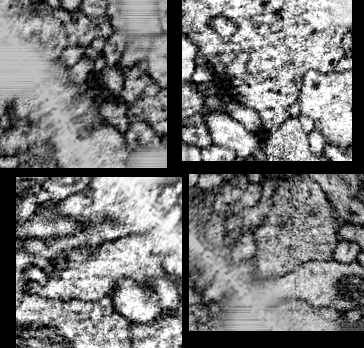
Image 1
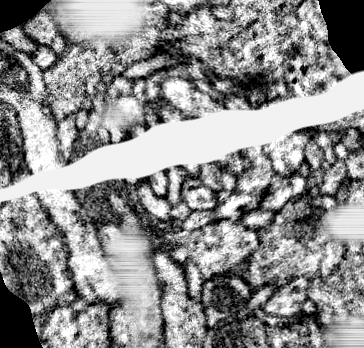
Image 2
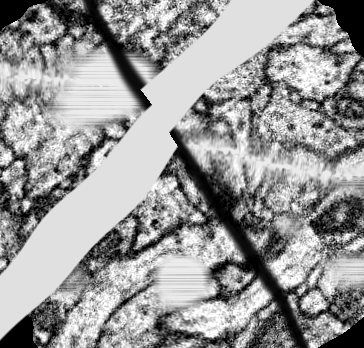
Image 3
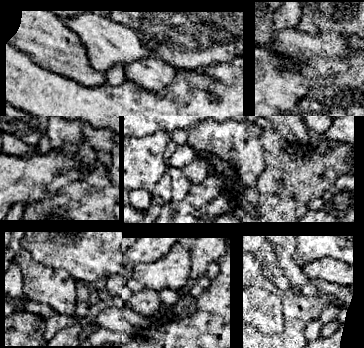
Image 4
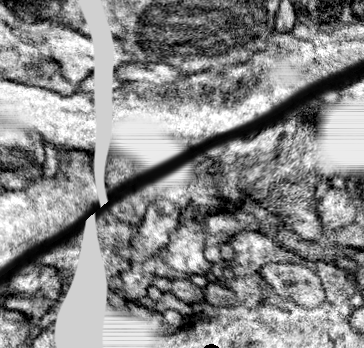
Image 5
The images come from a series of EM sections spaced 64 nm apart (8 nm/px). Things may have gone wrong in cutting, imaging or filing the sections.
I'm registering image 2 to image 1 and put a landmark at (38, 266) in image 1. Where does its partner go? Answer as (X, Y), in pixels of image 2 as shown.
(151, 347)

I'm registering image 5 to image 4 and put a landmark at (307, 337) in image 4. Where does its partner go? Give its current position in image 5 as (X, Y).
(349, 305)

